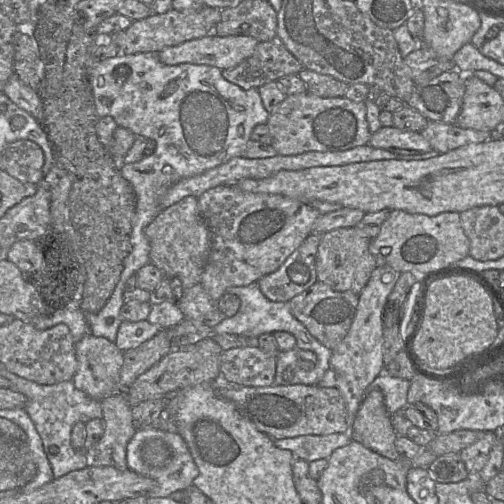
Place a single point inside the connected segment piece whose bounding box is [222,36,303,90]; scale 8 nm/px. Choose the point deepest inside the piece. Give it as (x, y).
(271, 60)

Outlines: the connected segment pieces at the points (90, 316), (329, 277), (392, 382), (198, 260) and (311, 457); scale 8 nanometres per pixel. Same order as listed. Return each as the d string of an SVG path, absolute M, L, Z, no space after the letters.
M122 274L112 295L97 313L84 312L84 316L90 327L90 333L96 337L104 337L115 342L117 331L123 321L120 311L125 303L125 283L121 282Z
M357 227L338 228L322 234L316 257L317 281L336 291L359 294L377 266L376 258L369 250L370 242Z
M387 366L383 367L380 374L367 388L367 393L373 389L379 389L384 395L384 404L390 415L402 412L408 405L407 394L410 381L391 376Z
M187 196L161 210L145 229L150 242L150 262L165 276L178 277L184 288L200 282L211 250L211 233L200 211L199 200Z
M332 433L327 435L302 435L293 438L273 439L275 446L293 453L295 458L312 462L328 459L334 450L346 446L350 441L350 434Z

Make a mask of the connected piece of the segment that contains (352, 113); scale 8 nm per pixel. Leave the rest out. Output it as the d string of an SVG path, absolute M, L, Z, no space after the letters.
M305 92L286 96L273 110L266 124L272 136L272 146L278 155L298 155L309 151L334 152L345 151L368 144L372 133L366 118L365 102L354 102L345 96L322 98Z

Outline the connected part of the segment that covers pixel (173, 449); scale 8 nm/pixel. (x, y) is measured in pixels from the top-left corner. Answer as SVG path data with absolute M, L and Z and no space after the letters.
M152 425L139 426L127 444L128 468L155 481L149 497L168 497L193 485L199 470L184 439L175 431L168 431Z

